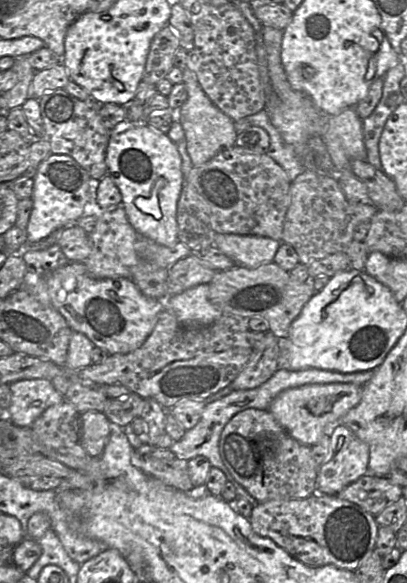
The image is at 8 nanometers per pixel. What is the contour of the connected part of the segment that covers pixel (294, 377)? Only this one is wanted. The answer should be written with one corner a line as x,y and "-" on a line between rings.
315,368
302,370
278,369
265,383
249,390
233,390
226,396
213,402
207,403
199,422
191,429
186,430
184,436
175,441
170,451
181,458
189,461
197,456
206,457
213,467
220,469
226,476
228,482
235,486
237,496
243,497
254,507
259,502
232,476
224,465
219,453
219,440
225,425
237,413
246,409
268,409
275,397
284,390
312,384
333,384
333,383
352,383
363,386
374,375
375,370
368,370
354,373
340,373

